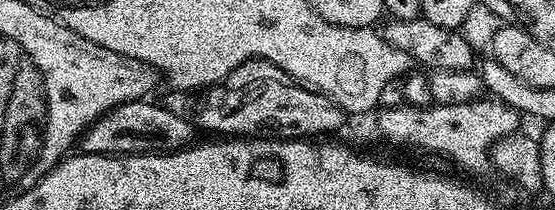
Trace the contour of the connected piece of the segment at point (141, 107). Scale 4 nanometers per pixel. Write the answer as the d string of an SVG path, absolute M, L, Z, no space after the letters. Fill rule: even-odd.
M147 99L129 101L125 105L117 105L112 111L107 111L93 125L79 136L77 147L84 155L149 155L152 153L166 153L169 151L182 151L196 142L197 132L189 121L169 113L169 109L163 107L162 102L151 103Z

